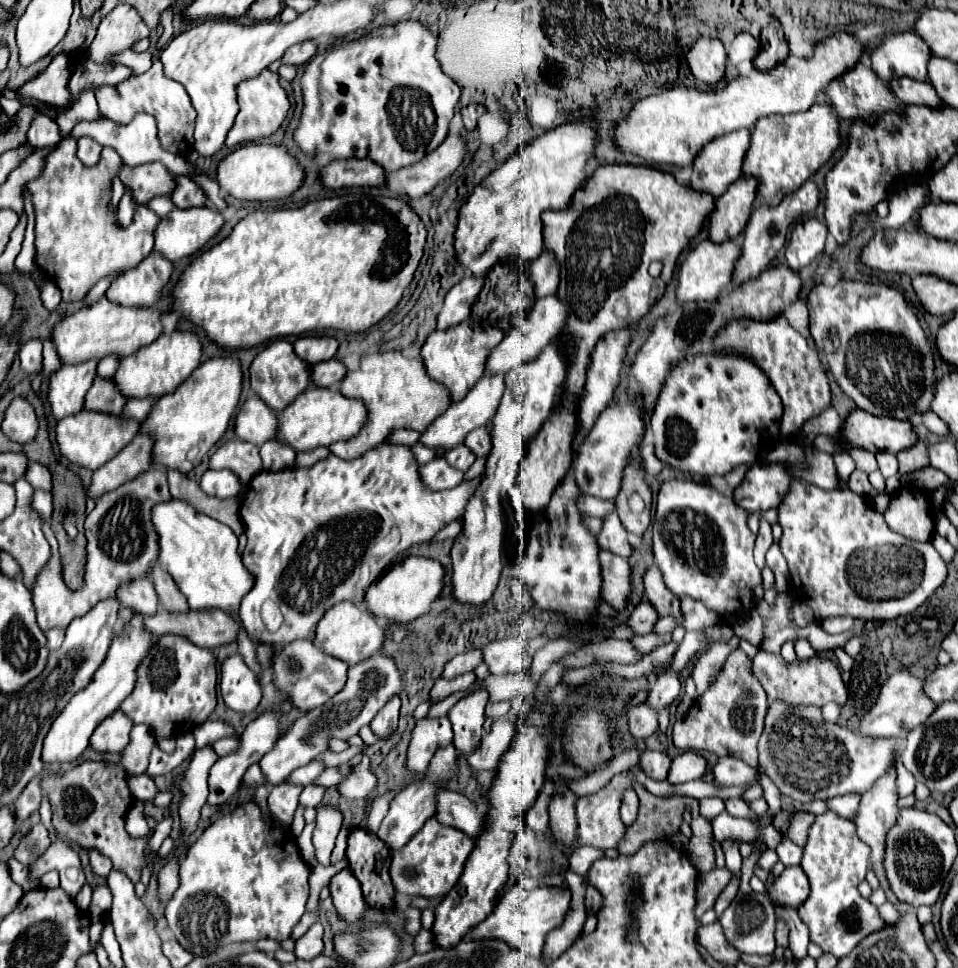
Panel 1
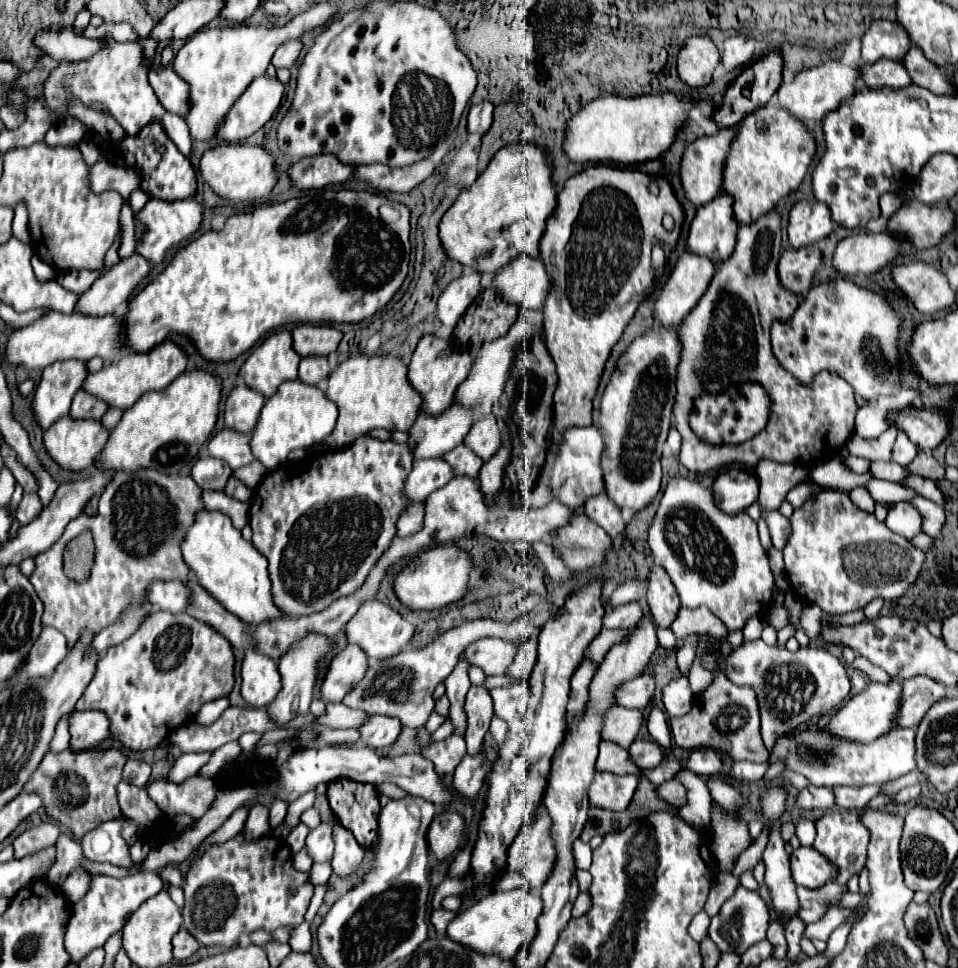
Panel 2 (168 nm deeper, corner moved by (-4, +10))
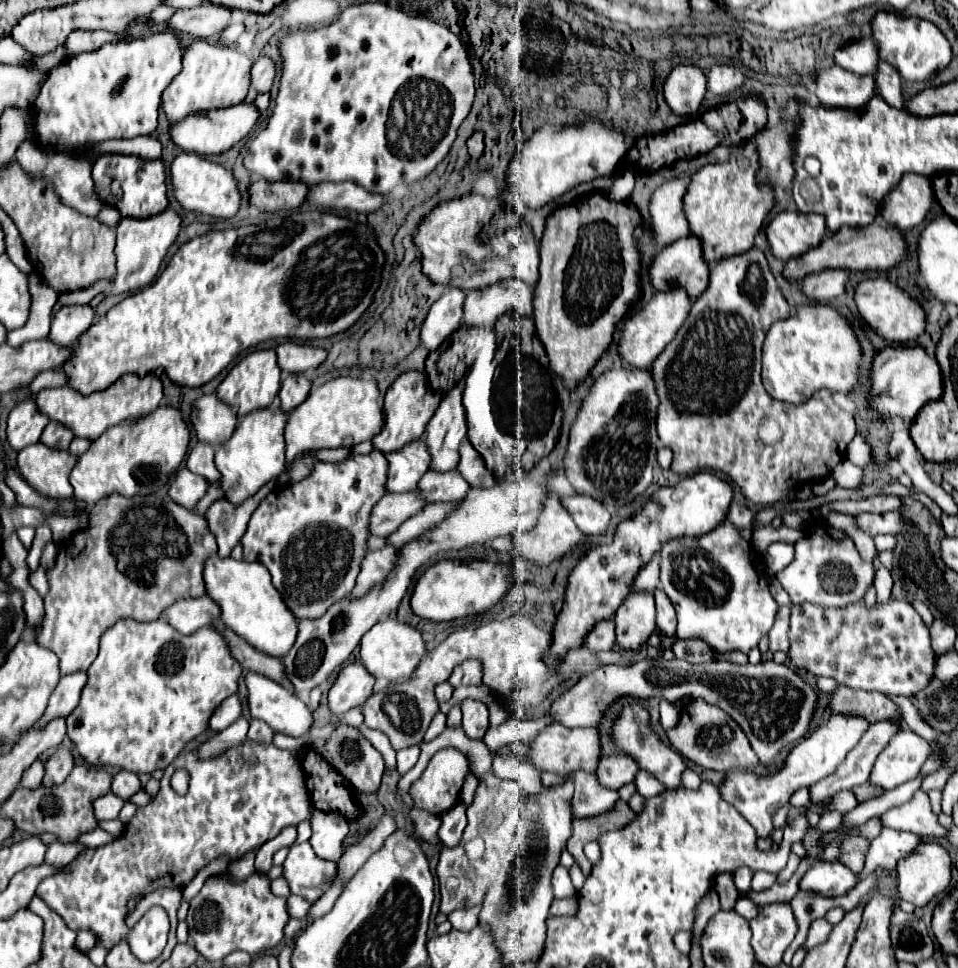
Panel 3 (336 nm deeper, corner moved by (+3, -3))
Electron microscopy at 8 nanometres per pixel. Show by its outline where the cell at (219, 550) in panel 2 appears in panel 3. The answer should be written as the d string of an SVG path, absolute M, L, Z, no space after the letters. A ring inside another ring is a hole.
M215 552L203 564L203 580L207 594L217 602L217 606L221 606L221 620L227 628L265 654L283 658L289 652L297 636L297 618L293 618L289 608L283 604L263 564L221 558Z

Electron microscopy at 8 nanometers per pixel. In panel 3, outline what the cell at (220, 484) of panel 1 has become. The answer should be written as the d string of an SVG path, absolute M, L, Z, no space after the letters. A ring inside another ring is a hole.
M181 468L175 480L171 482L169 496L173 502L181 504L183 508L195 510L197 502L205 496L207 488L209 488L209 482L205 478L201 478L199 474L193 474L189 468Z

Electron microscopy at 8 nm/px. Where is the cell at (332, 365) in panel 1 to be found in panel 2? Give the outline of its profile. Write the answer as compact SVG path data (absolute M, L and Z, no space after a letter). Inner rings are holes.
M304 357L300 361L298 379L306 385L318 385L320 381L324 381L328 377L328 373L330 373L330 369L328 369L326 357Z

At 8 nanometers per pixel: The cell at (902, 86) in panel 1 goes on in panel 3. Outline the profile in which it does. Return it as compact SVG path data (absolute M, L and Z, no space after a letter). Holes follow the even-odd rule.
M833 66L829 70L821 70L817 76L817 98L829 106L853 108L855 104L869 102L875 96L875 78L873 76L857 76Z

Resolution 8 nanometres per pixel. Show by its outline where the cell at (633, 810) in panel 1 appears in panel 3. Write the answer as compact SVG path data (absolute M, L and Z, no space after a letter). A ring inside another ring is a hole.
M577 770L575 772L575 794L573 794L573 810L577 818L601 816L613 810L617 804L619 794L615 790L605 790L597 782L595 774Z

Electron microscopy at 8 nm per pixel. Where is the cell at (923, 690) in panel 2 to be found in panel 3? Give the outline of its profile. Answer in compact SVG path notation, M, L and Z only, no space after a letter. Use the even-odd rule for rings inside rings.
M883 720L883 722L871 724L869 730L865 732L865 736L861 738L861 742L847 754L845 762L831 776L827 776L825 780L811 786L813 804L821 802L825 798L831 798L841 790L851 790L853 786L867 782L877 756L881 754L881 750L885 750L885 746L891 742L893 734L897 734L899 730L901 730L901 726L893 720Z

